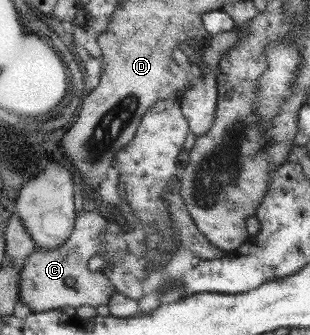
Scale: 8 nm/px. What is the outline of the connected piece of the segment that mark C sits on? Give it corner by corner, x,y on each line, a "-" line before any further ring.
99,208
92,211
81,211
74,220
74,229
68,241
54,249
32,251
18,266
21,284
18,285
17,298
32,313
47,310
58,310
64,306
104,306
115,288
104,277
100,269
90,271
86,266
88,260
97,254
100,248
99,234
106,228
108,219

